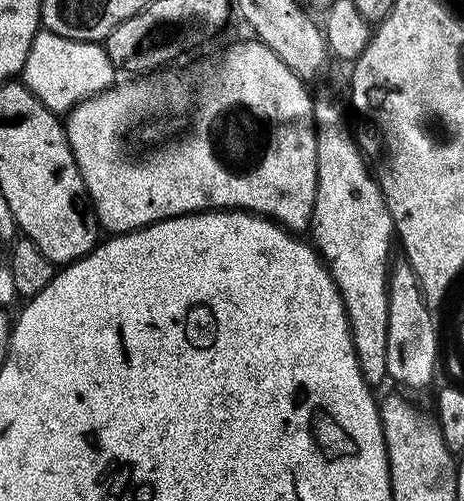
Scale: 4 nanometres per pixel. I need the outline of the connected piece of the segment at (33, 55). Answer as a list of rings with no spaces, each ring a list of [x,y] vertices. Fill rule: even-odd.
[[[42,28],[32,40],[32,48],[28,52],[28,60],[24,60],[20,81],[29,88],[32,96],[40,100],[40,104],[44,104],[44,108],[53,114],[65,116],[84,100],[102,94],[115,85],[114,74],[116,75],[116,68],[102,42],[72,40]]]

